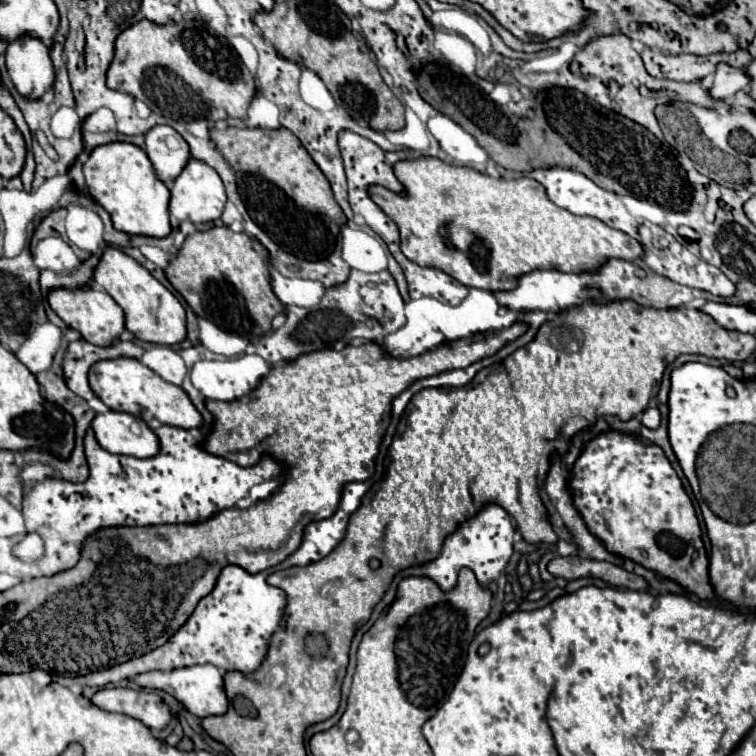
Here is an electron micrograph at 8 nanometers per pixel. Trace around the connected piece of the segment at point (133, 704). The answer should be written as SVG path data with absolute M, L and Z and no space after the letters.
M113 688L99 690L91 702L107 712L119 712L131 718L137 718L147 728L161 730L171 720L169 706L155 692L141 692L131 688Z

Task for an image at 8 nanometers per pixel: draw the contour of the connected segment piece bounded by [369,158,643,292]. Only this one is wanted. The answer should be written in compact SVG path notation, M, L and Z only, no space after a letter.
M417 158L417 160L403 160L403 162L397 162L395 166L395 176L397 180L407 188L407 196L399 196L399 194L393 194L391 190L385 190L383 186L373 186L369 190L373 202L397 224L399 228L399 234L401 234L401 252L415 264L419 266L431 266L431 268L439 268L443 270L445 274L449 274L451 278L455 278L457 282L461 282L463 286L467 288L479 288L479 290L491 290L491 292L503 292L503 290L513 290L519 282L519 278L523 274L529 274L533 270L559 270L559 272L571 272L571 274L581 274L581 272L595 272L599 270L609 258L621 258L621 260L627 260L627 262L635 262L637 258L643 256L643 246L627 236L625 232L621 230L615 230L615 228L609 228L605 222L597 220L597 218L591 218L591 216L575 216L559 206L555 206L549 198L547 198L547 192L545 188L537 182L537 180L531 180L531 178L517 178L517 180L499 180L499 178L493 178L493 176L487 176L487 174L481 174L477 170L471 170L471 168L463 168L463 166L449 166L445 162L441 162L439 158Z

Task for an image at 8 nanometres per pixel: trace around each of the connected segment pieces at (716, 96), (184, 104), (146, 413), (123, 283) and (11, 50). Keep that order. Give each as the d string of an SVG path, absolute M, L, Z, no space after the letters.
M719 64L715 72L715 80L709 86L709 96L713 100L725 100L727 96L733 96L739 90L745 90L749 86L749 78L745 78L745 70L731 68L727 64Z
M141 20L119 34L115 58L107 72L107 86L143 100L155 114L167 120L217 122L221 116L245 120L247 108L257 96L251 72L229 42L195 20L167 26Z
M115 358L115 360L101 360L91 366L89 370L89 384L93 392L111 408L117 412L127 412L143 420L157 418L161 424L177 426L177 428L201 428L203 416L189 400L187 392L181 386L169 384L163 378L159 378L153 370L143 366L135 358Z
M107 248L101 256L101 262L95 268L93 280L105 288L105 292L123 308L127 318L127 330L135 334L141 342L175 346L187 336L187 320L185 308L177 300L173 292L169 292L161 282L157 282L149 270L145 270L139 262L127 256L119 248Z
M17 38L7 46L5 60L11 82L21 96L37 100L51 90L55 70L49 58L49 48L39 38Z

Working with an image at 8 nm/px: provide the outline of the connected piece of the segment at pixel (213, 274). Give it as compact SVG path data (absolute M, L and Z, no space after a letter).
M215 226L187 236L165 274L199 318L217 324L225 332L247 338L251 344L269 334L273 330L271 320L285 312L285 306L271 290L269 252L255 238L245 232L237 234L227 226Z

